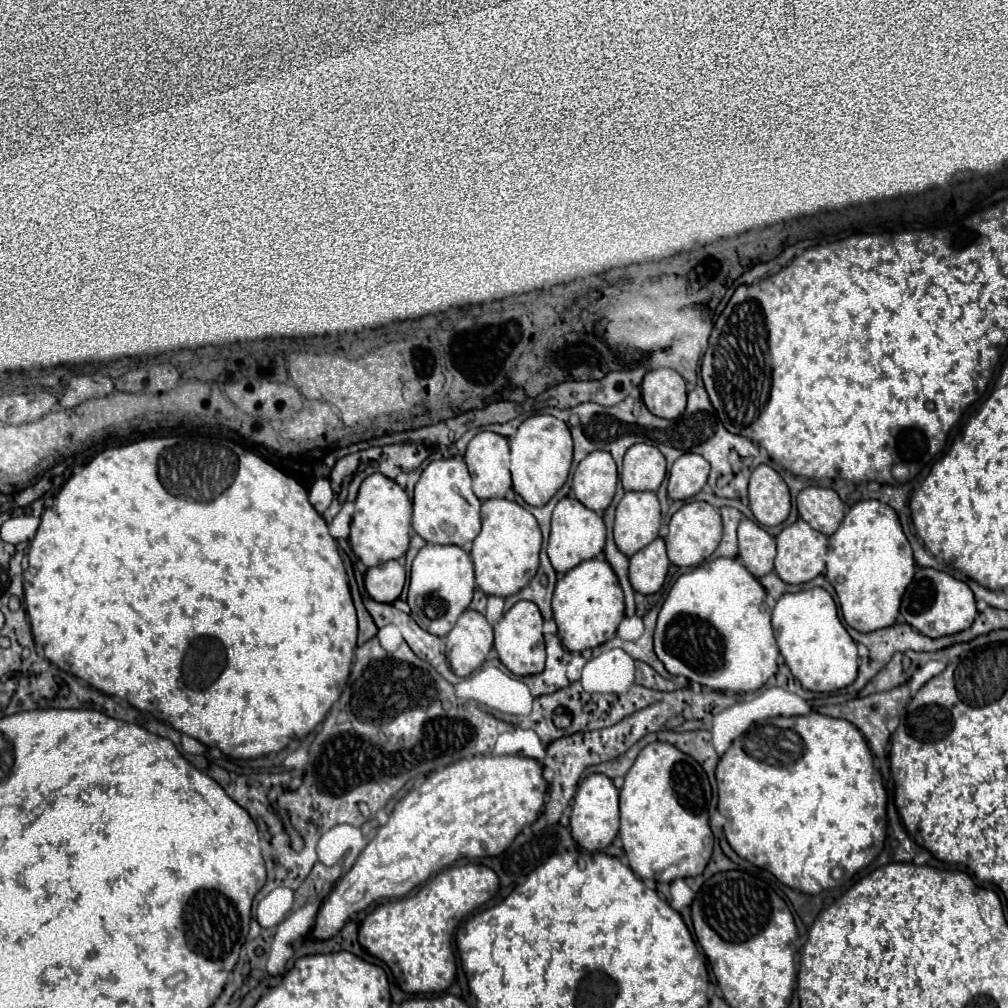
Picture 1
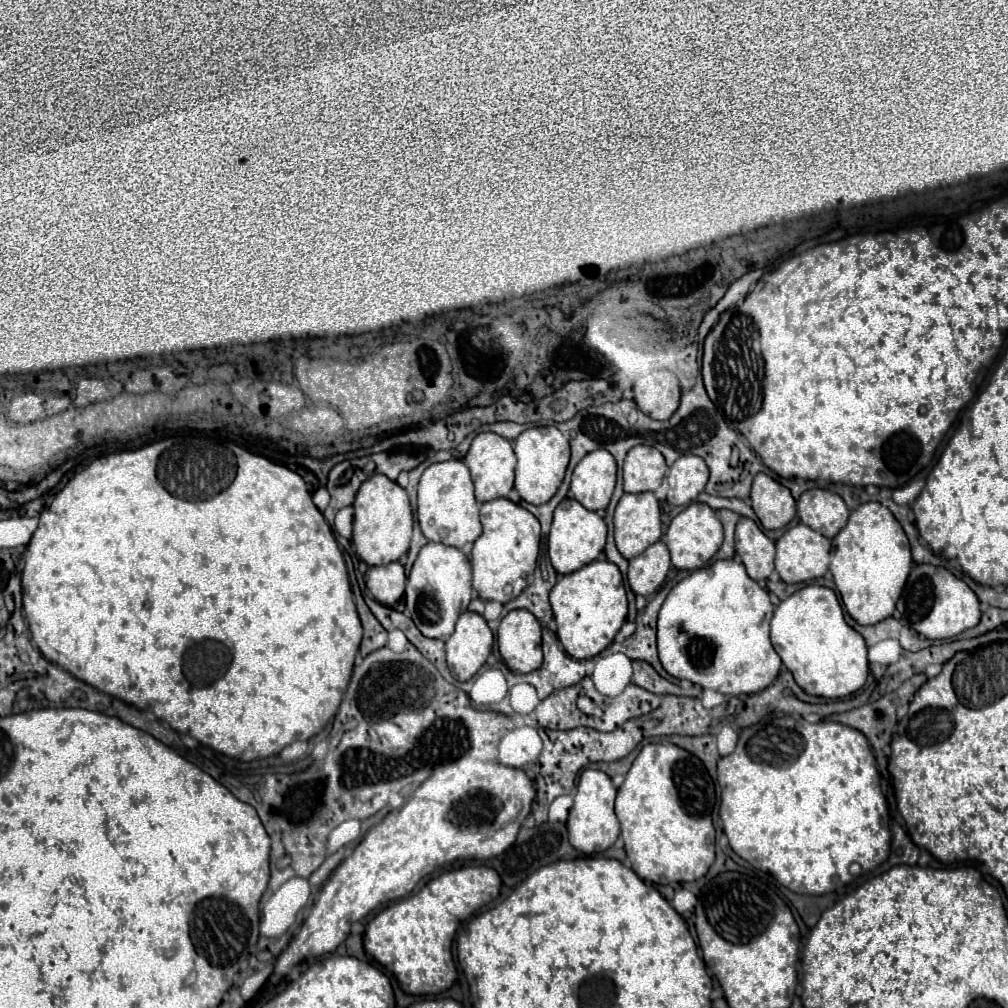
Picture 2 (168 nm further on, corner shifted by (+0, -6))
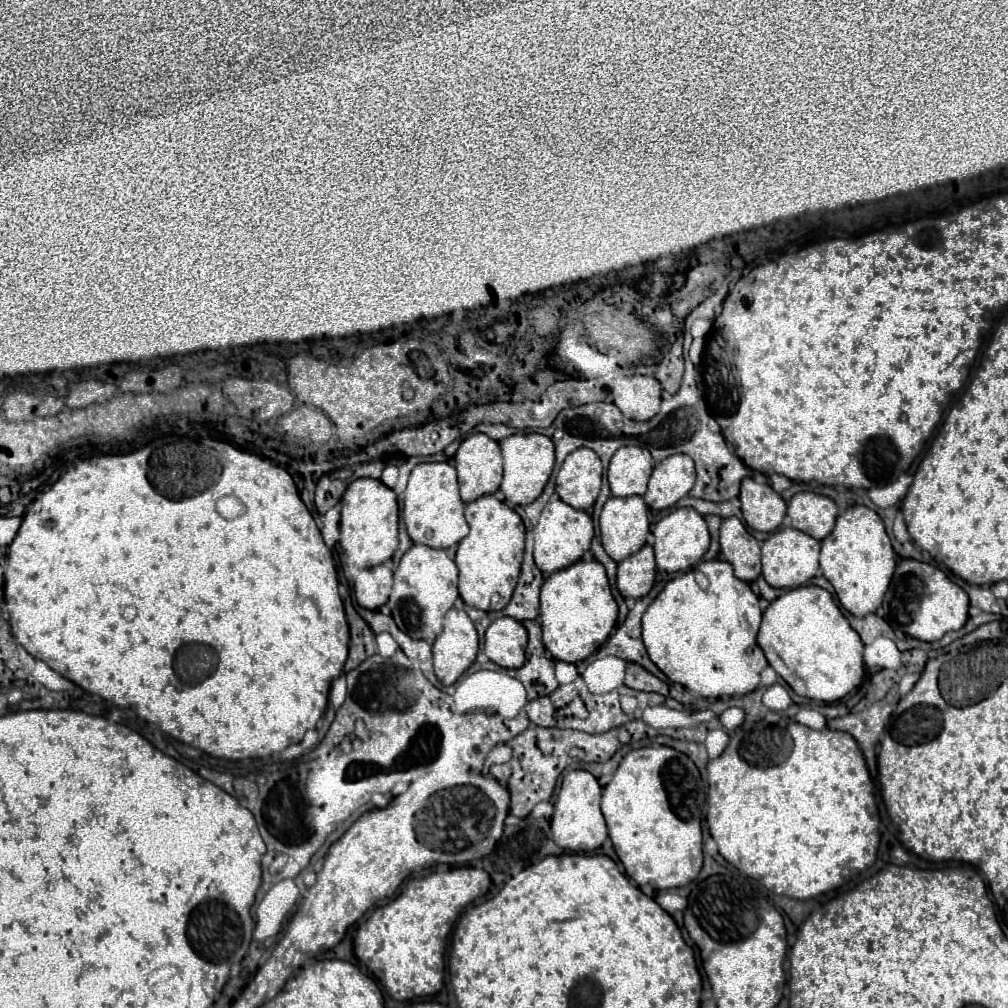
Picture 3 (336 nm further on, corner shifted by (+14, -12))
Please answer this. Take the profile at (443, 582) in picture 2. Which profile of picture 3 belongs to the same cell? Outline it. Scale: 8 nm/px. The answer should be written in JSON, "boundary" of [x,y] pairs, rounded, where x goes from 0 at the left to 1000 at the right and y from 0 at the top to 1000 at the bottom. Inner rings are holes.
{"boundary":[[[411,539],[391,568],[391,584],[385,594],[389,614],[409,634],[431,636],[438,628],[438,616],[454,594],[454,563],[438,545]]]}

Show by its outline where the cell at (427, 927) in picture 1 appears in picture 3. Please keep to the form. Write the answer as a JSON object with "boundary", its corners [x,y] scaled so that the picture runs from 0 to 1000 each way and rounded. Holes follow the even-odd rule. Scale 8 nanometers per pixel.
{"boundary":[[[438,858],[423,870],[407,874],[399,886],[389,892],[385,898],[375,900],[367,912],[356,917],[350,932],[350,941],[354,952],[363,958],[371,969],[380,977],[379,981],[387,985],[387,990],[400,994],[413,989],[427,988],[435,985],[439,979],[441,964],[442,930],[454,912],[454,908],[470,892],[482,886],[486,878],[484,868],[472,860]]]}

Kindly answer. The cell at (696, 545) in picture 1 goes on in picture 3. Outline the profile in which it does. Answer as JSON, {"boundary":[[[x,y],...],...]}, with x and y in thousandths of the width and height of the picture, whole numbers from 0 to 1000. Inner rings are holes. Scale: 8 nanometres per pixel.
{"boundary":[[[673,503],[665,507],[651,523],[649,523],[649,549],[651,549],[651,563],[663,568],[683,566],[687,564],[696,551],[702,547],[702,523],[696,511],[688,503]]]}

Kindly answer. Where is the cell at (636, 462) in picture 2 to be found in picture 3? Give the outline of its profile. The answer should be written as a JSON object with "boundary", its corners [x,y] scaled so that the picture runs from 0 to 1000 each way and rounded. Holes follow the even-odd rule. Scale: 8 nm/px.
{"boundary":[[[615,443],[603,463],[603,479],[609,493],[641,491],[645,469],[649,465],[649,455],[643,445],[637,443]]]}

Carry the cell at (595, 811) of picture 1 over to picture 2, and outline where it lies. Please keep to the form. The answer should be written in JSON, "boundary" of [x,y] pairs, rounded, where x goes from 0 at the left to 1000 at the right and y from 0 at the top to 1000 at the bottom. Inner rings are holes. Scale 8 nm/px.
{"boundary":[[[579,763],[571,781],[569,799],[563,809],[563,830],[569,842],[573,842],[579,848],[601,844],[609,838],[609,834],[615,828],[613,811],[609,807],[609,793],[611,793],[611,781],[607,779],[607,773],[593,763]]]}

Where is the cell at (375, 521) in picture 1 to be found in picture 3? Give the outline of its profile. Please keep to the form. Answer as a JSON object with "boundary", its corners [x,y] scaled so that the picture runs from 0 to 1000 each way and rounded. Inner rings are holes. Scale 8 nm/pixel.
{"boundary":[[[359,473],[353,475],[344,482],[337,497],[337,534],[331,542],[336,549],[337,562],[344,573],[345,562],[373,563],[385,555],[389,555],[393,543],[395,543],[395,501],[393,501],[393,489],[385,485],[381,479]]]}

